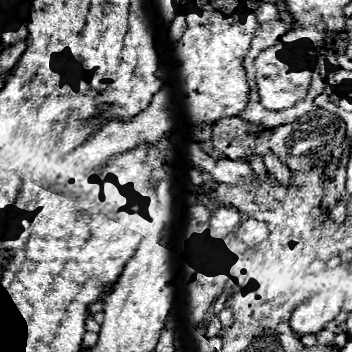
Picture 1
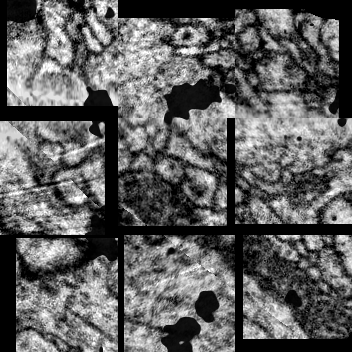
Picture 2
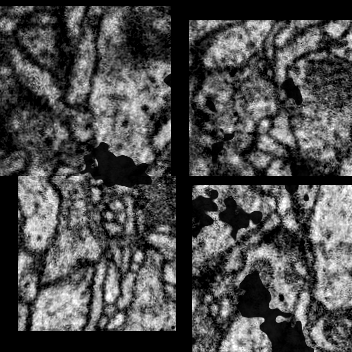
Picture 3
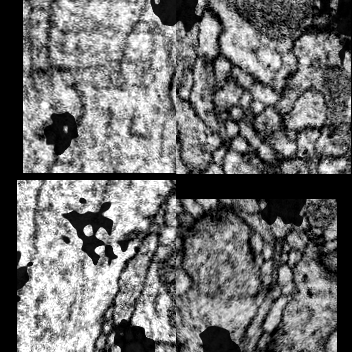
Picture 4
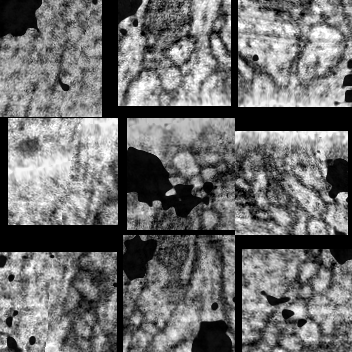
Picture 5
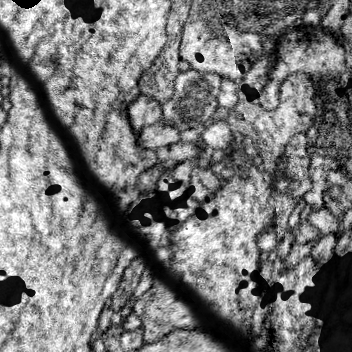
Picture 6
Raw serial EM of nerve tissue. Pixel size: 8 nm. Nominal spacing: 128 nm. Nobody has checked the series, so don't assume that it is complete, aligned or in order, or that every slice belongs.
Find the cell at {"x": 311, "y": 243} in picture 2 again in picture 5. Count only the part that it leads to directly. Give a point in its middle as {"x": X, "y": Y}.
{"x": 141, "y": 341}

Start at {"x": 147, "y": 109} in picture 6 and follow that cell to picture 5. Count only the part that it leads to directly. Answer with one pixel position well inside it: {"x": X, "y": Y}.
{"x": 142, "y": 98}

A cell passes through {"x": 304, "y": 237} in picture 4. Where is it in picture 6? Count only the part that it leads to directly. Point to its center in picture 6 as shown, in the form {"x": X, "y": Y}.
{"x": 326, "y": 223}

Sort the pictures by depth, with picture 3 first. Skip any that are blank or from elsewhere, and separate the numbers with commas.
3, 1, 5, 4, 6, 2

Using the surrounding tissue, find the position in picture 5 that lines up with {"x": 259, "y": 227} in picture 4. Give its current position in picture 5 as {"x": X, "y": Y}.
{"x": 270, "y": 193}

